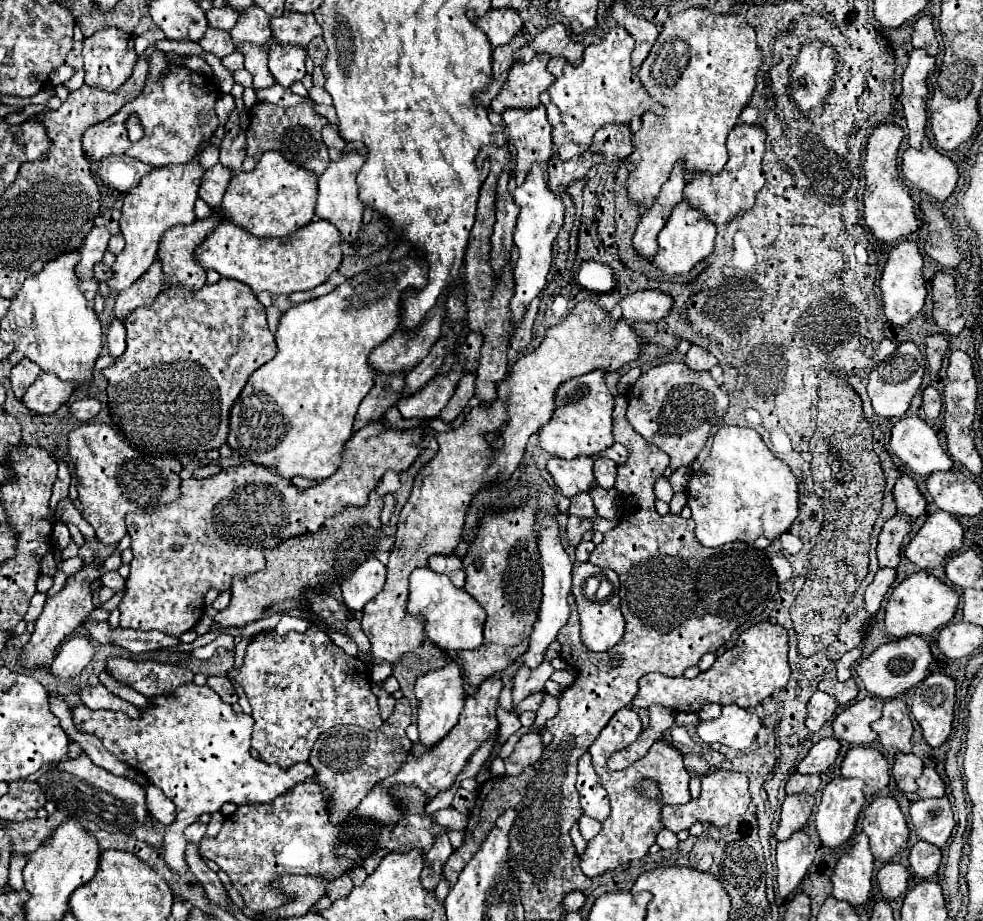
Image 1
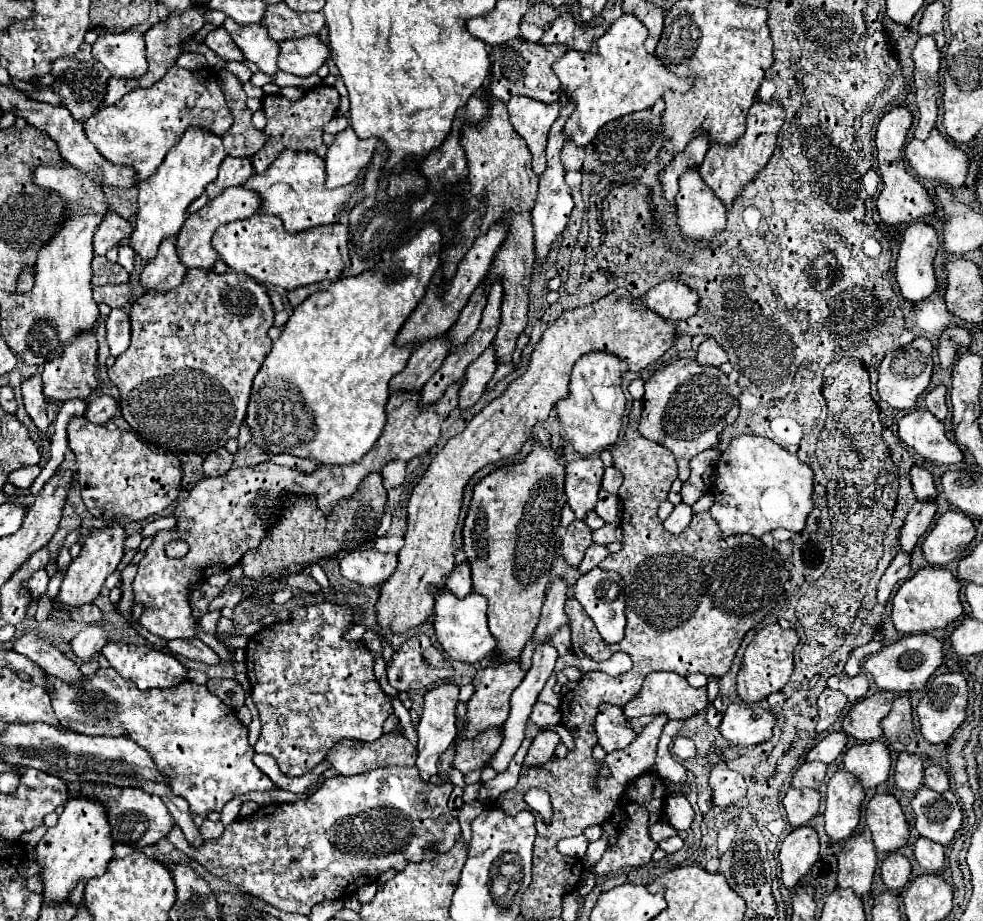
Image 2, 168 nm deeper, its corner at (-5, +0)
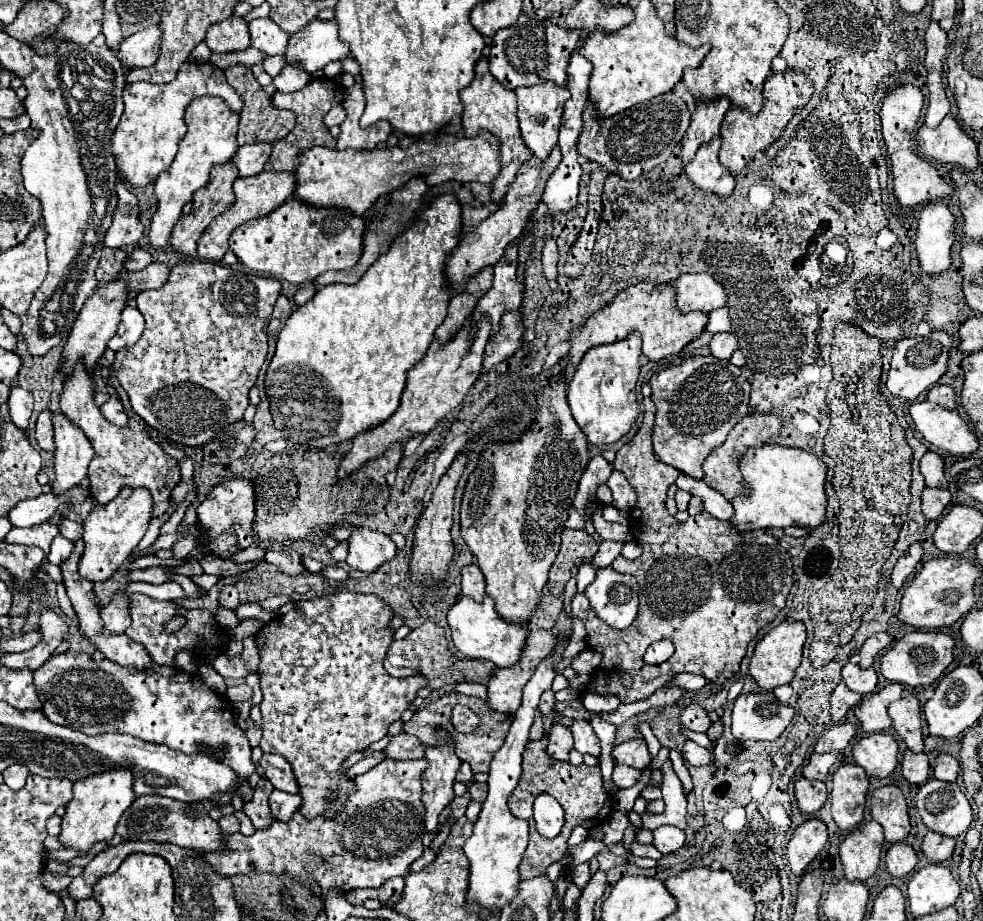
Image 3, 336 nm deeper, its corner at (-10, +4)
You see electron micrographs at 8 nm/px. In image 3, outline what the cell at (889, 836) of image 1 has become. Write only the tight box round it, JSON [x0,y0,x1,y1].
[872,786,910,842]

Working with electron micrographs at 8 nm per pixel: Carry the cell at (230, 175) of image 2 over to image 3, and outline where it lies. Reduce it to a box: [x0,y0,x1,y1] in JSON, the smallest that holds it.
[232,144,272,176]

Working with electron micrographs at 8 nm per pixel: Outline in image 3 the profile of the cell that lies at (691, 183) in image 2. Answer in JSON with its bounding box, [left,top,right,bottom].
[686,138,736,198]

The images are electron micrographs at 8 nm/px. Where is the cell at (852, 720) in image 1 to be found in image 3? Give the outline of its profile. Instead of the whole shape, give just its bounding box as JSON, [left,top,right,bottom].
[854,684,902,732]

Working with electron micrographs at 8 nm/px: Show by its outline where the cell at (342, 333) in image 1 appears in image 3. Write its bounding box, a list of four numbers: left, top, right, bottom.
[264,194,460,448]

